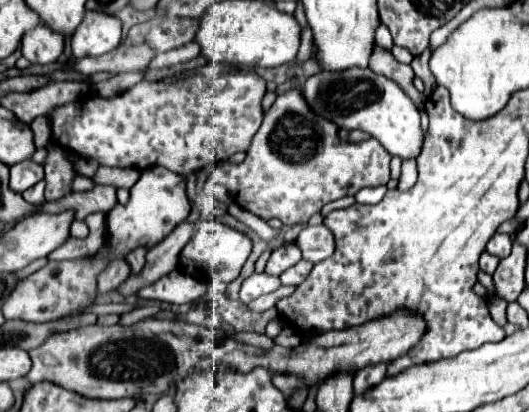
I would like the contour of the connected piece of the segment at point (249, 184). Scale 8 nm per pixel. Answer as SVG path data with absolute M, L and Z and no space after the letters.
M291 88L277 96L275 104L265 112L265 120L259 128L259 132L253 138L251 150L247 150L247 156L241 164L221 162L213 166L211 170L205 170L203 176L211 178L217 184L223 184L235 202L257 214L259 218L279 218L285 226L293 224L307 224L307 220L321 212L321 208L337 198L343 196L355 196L365 186L381 186L389 182L389 162L391 156L383 146L375 140L363 140L363 142L349 142L339 138L339 128L335 122L329 122L327 118L315 114L311 106L307 104L303 92L299 88Z

